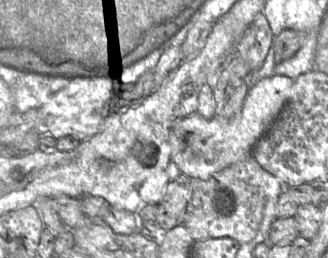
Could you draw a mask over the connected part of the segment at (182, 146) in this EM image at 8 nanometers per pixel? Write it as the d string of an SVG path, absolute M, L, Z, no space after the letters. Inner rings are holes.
M276 74L257 81L250 86L240 111L229 119L205 119L198 113L186 116L170 132L171 161L182 175L203 180L252 156L256 142L271 128L288 101L293 84L291 78Z

